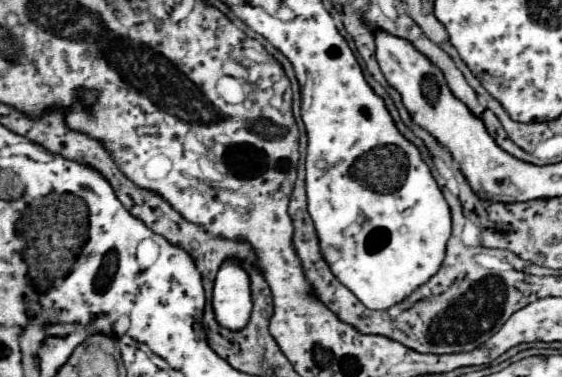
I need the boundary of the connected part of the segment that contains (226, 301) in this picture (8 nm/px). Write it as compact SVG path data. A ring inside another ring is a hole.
M235 260L221 264L215 288L213 288L213 310L221 326L229 330L241 330L251 314L251 278Z

